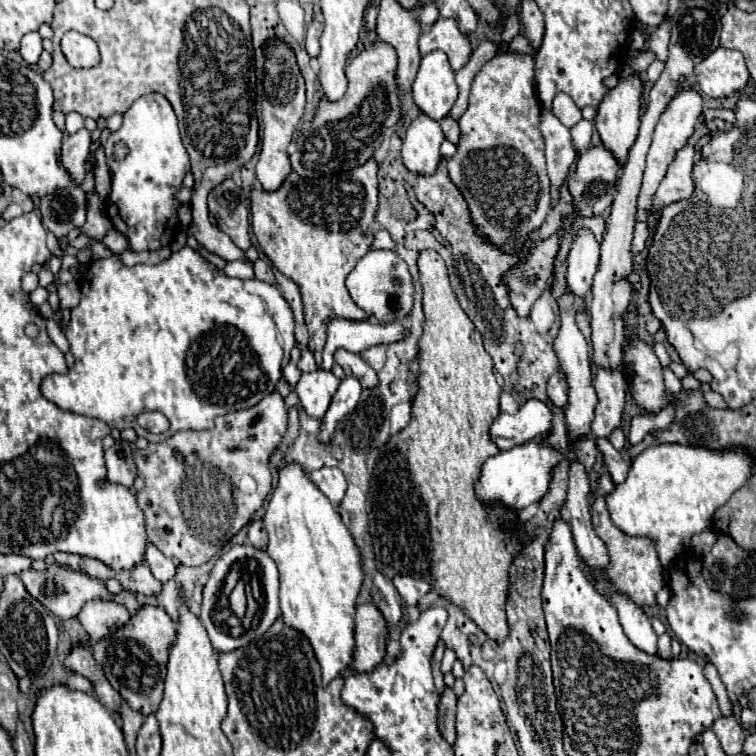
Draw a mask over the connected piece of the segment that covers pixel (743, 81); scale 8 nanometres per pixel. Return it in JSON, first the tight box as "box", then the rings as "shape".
{"box":[694,48,748,98],"shape":[[[718,48],[694,68],[700,90],[710,98],[730,96],[748,84],[748,70],[738,50]]]}

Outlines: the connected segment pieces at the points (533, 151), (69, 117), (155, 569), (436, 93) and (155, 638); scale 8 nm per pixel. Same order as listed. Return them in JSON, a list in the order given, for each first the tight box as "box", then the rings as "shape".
[{"box":[448,54,550,250],"shape":[[[498,54],[488,60],[476,74],[470,90],[470,104],[464,116],[458,120],[462,138],[458,152],[448,158],[448,170],[452,182],[462,190],[474,224],[486,238],[490,238],[502,250],[518,250],[526,236],[538,228],[550,210],[550,180],[546,174],[544,142],[538,130],[540,102],[534,90],[534,58],[530,54]]]},{"box":[66,112,84,134],"shape":[[[78,112],[66,114],[66,134],[72,134],[84,126],[84,118]]]},{"box":[146,544,176,582],"shape":[[[150,544],[146,550],[146,562],[148,562],[152,574],[160,582],[168,582],[176,576],[176,564],[170,558],[166,558],[154,544]]]},{"box":[412,50,458,120],"shape":[[[436,50],[422,58],[416,80],[412,84],[412,96],[416,106],[426,116],[434,120],[448,116],[456,102],[458,86],[454,82],[454,72],[450,70],[446,54]]]},{"box":[94,606,176,716],"shape":[[[142,606],[142,614],[134,614],[124,628],[94,644],[94,658],[100,662],[108,682],[122,694],[124,702],[148,716],[154,714],[162,702],[166,664],[174,640],[176,624],[166,610],[162,606]]]}]

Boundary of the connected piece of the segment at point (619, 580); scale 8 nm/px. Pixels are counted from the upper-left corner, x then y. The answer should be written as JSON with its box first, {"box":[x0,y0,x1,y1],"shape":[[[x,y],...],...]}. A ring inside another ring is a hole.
{"box":[592,466,664,606],"shape":[[[602,466],[602,474],[596,482],[594,488],[594,502],[592,502],[592,526],[596,530],[596,534],[606,542],[608,546],[608,554],[610,554],[610,566],[608,566],[608,578],[606,582],[596,582],[596,588],[600,590],[600,594],[608,596],[610,590],[610,582],[614,586],[614,590],[620,590],[624,594],[628,594],[634,602],[638,602],[638,606],[650,606],[656,602],[656,592],[662,590],[664,586],[664,578],[662,578],[662,564],[658,560],[658,552],[656,552],[656,542],[652,538],[634,538],[624,534],[618,526],[614,526],[610,514],[608,514],[608,506],[606,506],[606,496],[614,492],[614,482],[608,474],[608,466]]]}

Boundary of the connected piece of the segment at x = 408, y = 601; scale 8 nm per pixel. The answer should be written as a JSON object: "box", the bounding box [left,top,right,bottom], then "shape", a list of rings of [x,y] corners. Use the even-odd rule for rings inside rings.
{"box":[394,576,430,606],"shape":[[[394,576],[394,586],[406,606],[416,606],[418,600],[430,590],[430,584],[424,580],[414,580],[410,576]]]}

